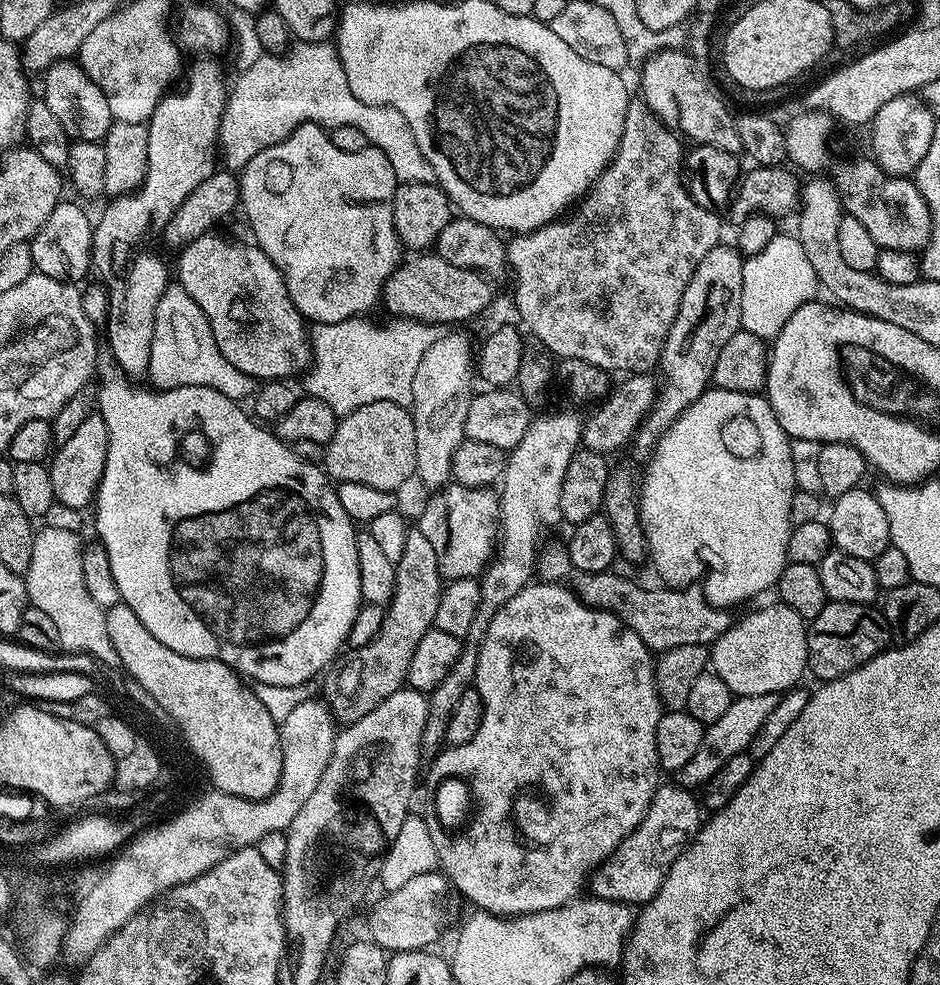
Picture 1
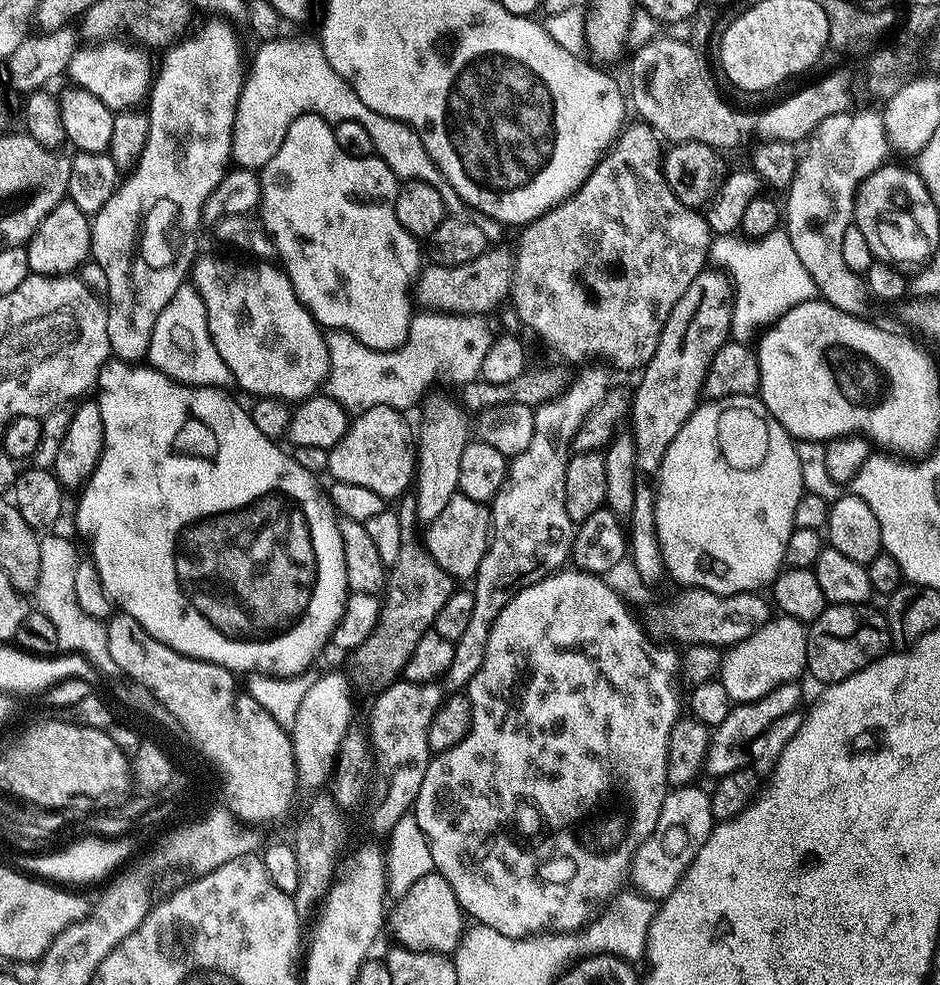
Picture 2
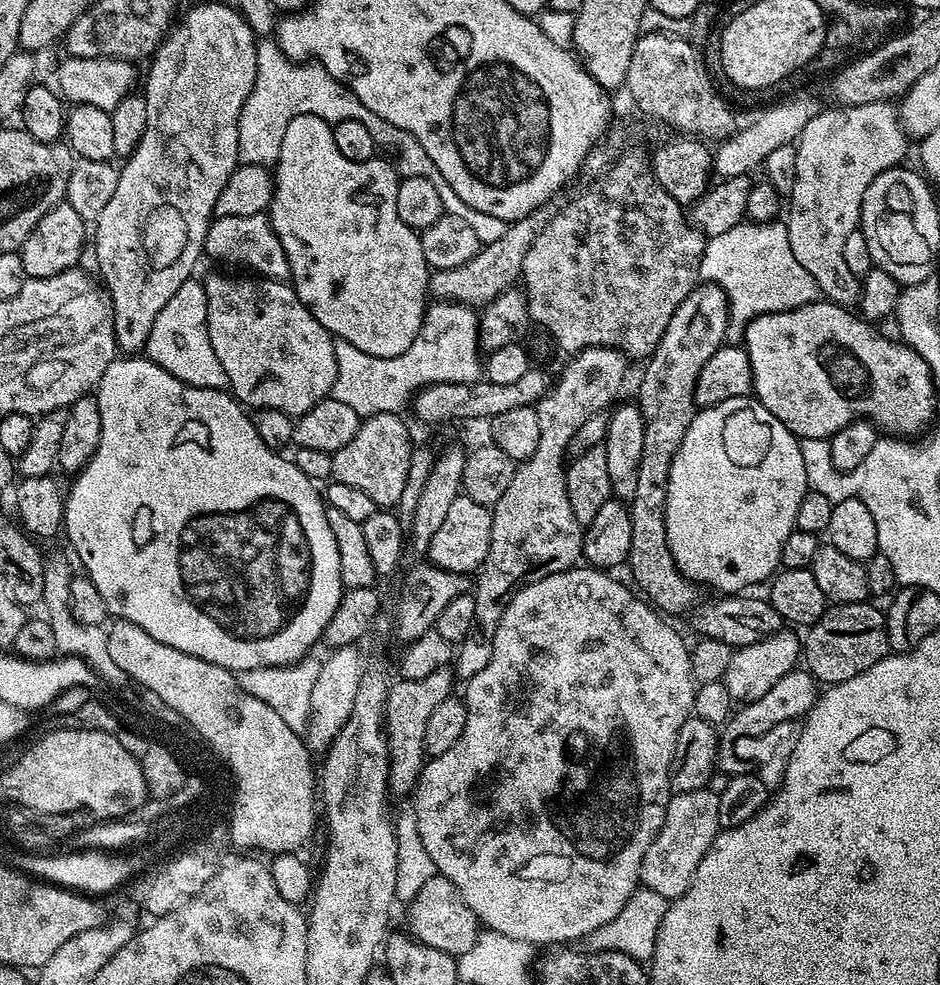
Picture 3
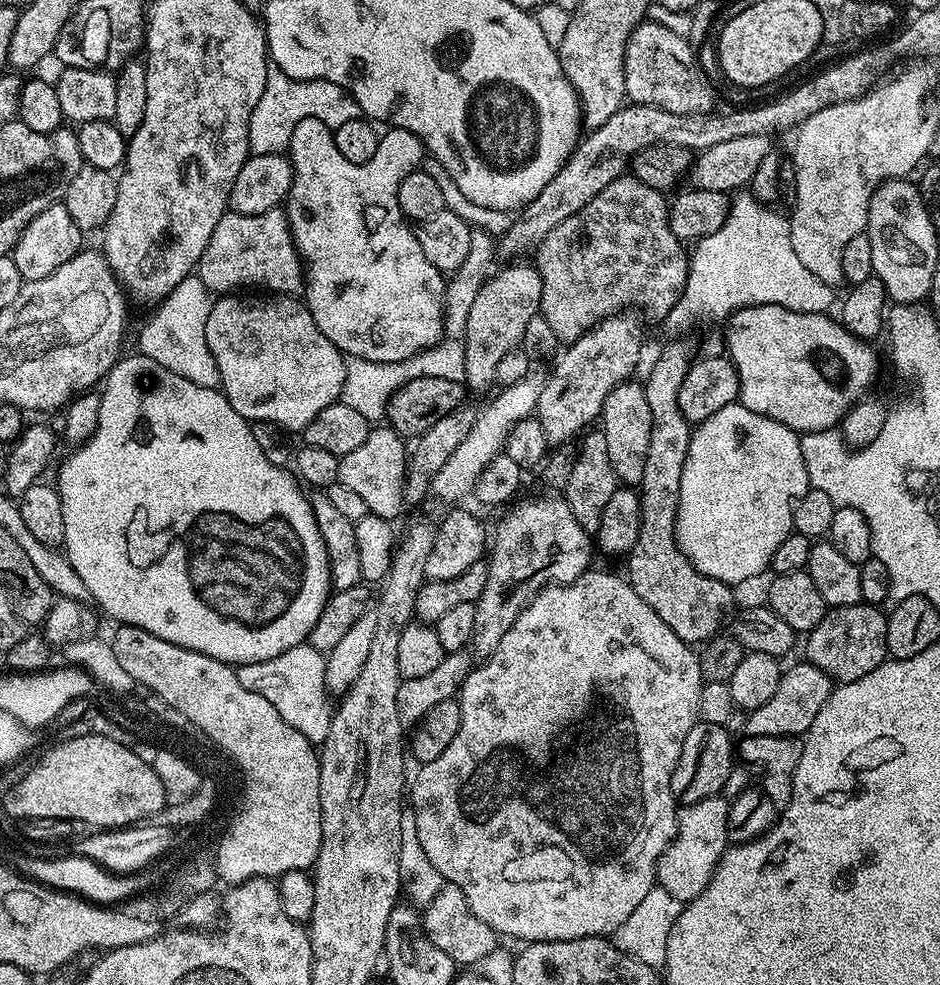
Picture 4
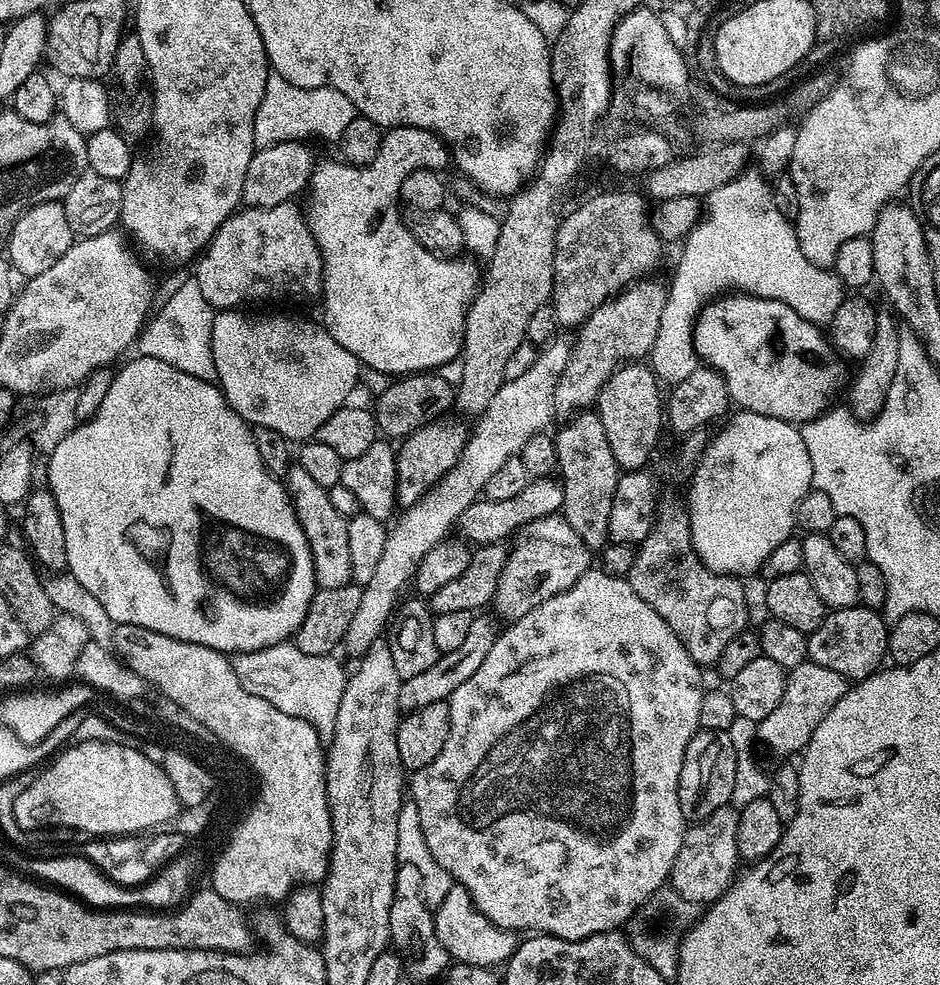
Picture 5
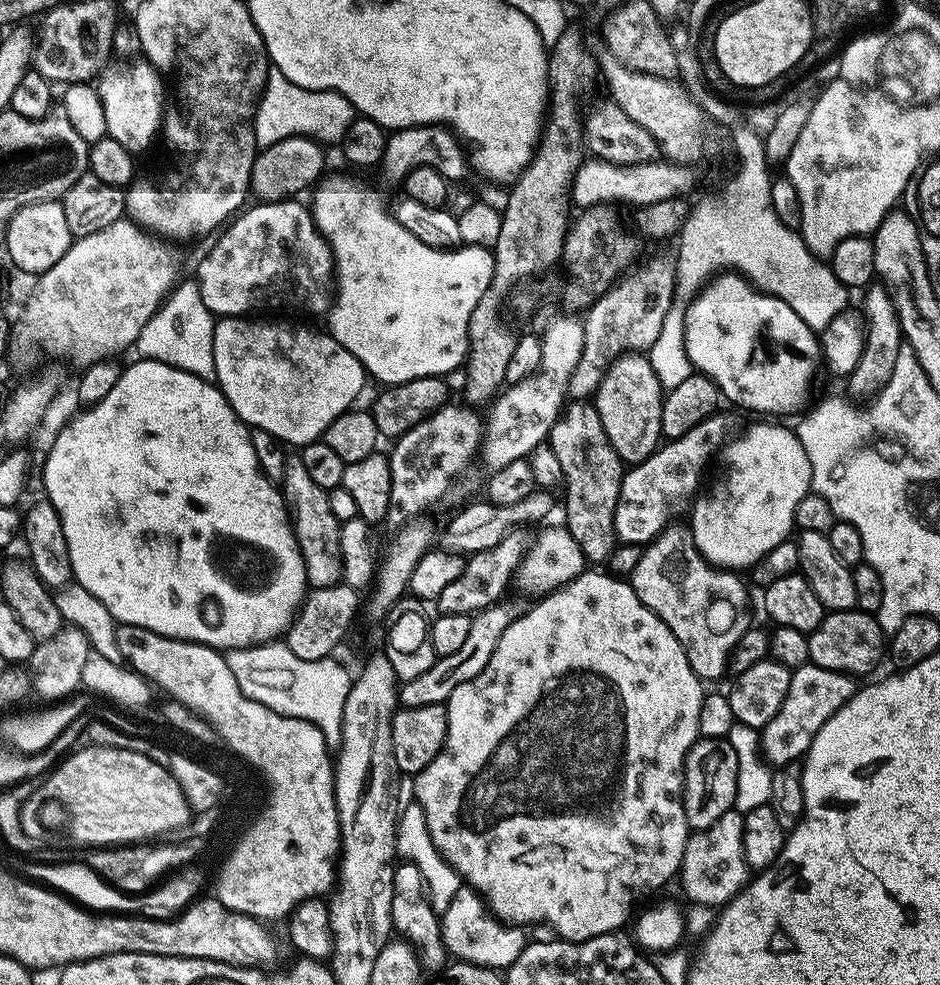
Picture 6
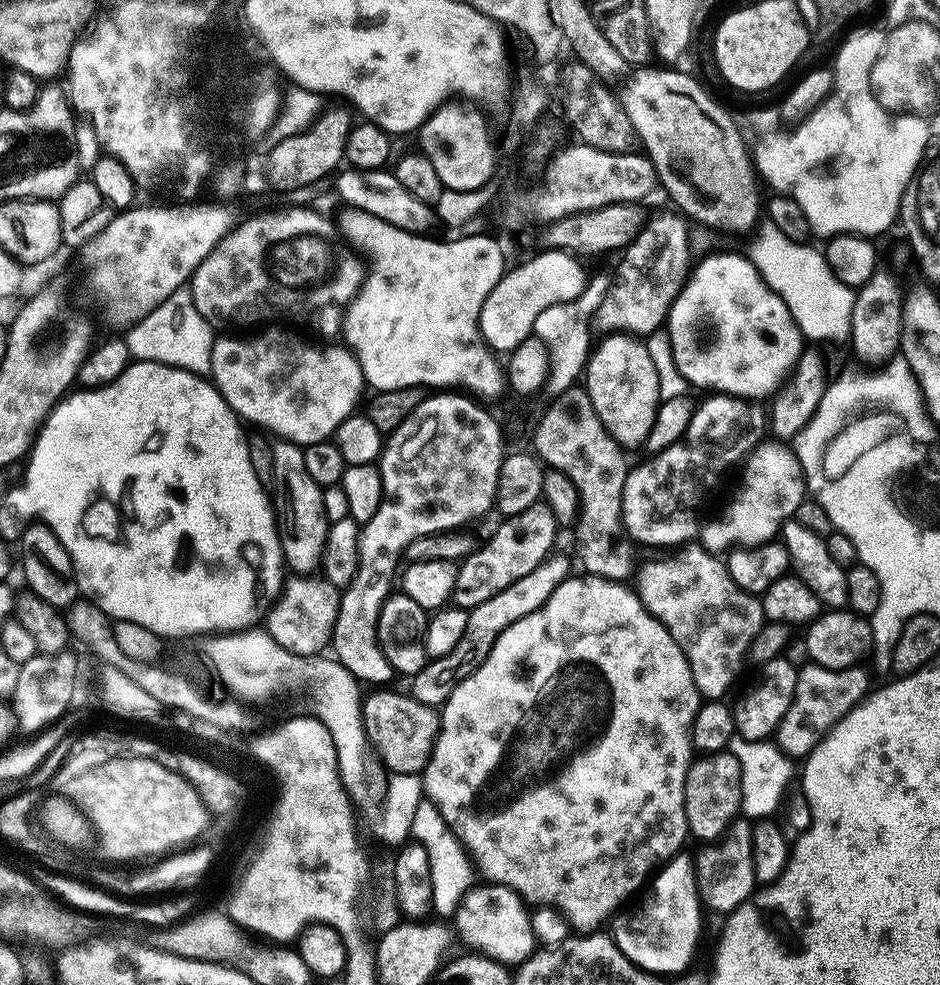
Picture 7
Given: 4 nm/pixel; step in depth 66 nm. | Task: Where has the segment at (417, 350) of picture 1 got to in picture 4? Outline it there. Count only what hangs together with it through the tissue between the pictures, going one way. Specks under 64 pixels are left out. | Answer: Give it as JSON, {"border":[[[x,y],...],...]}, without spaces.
{"border":[[[462,262],[459,270],[449,275],[445,283],[445,333],[447,337],[437,344],[398,363],[378,363],[370,359],[351,357],[348,360],[346,382],[341,392],[341,403],[358,410],[368,421],[378,422],[385,417],[389,400],[393,394],[414,378],[447,378],[450,381],[463,383],[465,381],[465,350],[461,338],[464,335],[468,314],[470,314],[474,300],[493,268],[494,264],[465,264]]]}

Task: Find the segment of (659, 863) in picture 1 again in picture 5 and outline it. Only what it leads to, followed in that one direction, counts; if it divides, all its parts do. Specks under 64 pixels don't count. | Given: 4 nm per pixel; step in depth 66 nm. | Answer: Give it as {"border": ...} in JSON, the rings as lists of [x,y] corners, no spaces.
{"border":[[[728,805],[719,807],[709,820],[685,829],[683,844],[674,860],[670,886],[686,904],[709,904],[724,893],[738,872],[740,859],[737,854],[739,809]]]}

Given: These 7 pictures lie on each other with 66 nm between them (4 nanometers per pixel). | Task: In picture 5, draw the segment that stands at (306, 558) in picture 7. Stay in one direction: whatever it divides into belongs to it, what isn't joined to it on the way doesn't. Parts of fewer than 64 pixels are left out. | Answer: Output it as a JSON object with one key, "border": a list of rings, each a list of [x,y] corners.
{"border":[[[293,463],[289,468],[286,483],[288,483],[286,491],[292,498],[292,505],[296,507],[296,517],[306,534],[307,548],[312,555],[317,585],[320,588],[346,586],[352,579],[348,534],[349,517],[338,514],[338,510],[334,510],[334,502],[330,502],[328,489],[318,486],[318,482],[311,480],[300,464]]]}

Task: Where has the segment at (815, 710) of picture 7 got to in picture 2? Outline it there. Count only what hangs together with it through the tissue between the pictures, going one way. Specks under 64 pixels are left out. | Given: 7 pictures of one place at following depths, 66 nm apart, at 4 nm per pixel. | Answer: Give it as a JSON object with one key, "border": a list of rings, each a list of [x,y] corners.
{"border":[[[799,683],[783,684],[770,694],[762,694],[762,698],[751,700],[745,704],[733,703],[730,714],[726,714],[726,719],[717,728],[711,729],[708,737],[708,759],[704,761],[704,772],[712,775],[712,778],[719,778],[730,774],[734,770],[742,767],[746,760],[746,749],[764,733],[770,725],[778,722],[782,714],[797,711],[800,705]]]}

